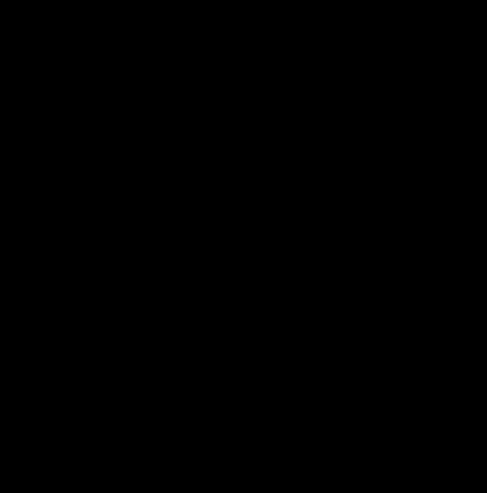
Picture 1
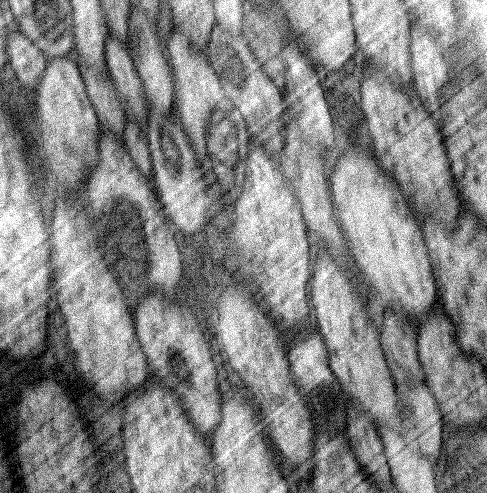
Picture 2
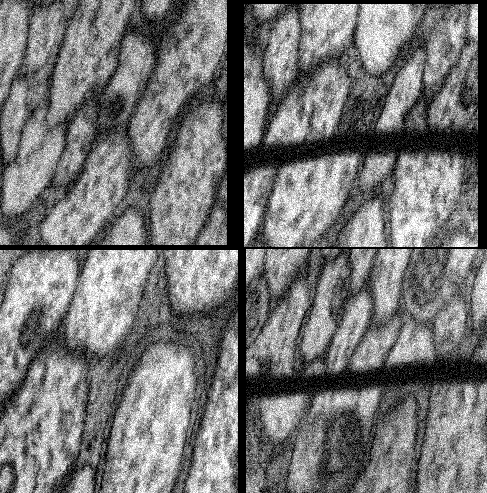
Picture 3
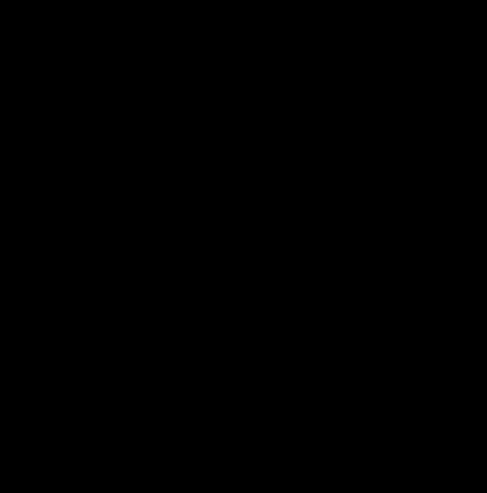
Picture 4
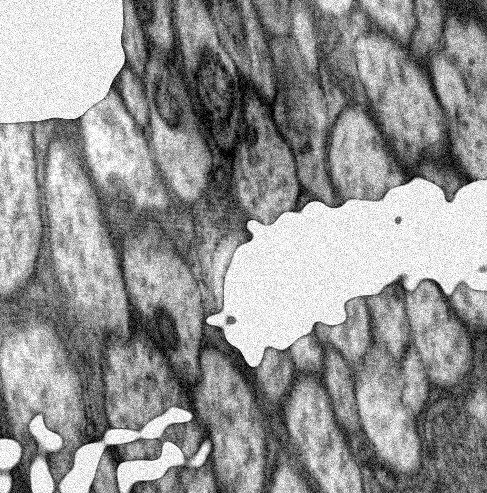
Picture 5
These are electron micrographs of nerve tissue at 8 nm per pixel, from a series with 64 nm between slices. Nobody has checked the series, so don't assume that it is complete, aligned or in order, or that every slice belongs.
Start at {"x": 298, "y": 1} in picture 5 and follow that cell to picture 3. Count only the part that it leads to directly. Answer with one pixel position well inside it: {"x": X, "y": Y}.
{"x": 407, "y": 86}

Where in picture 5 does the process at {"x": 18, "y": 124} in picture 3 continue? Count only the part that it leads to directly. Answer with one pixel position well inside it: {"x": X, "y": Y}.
{"x": 417, "y": 393}

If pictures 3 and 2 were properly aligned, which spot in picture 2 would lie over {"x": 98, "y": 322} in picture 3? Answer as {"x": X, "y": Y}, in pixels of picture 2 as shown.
{"x": 113, "y": 362}

